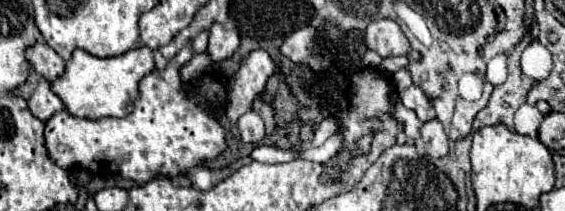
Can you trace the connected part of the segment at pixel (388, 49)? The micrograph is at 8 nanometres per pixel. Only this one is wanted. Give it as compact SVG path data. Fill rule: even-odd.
M380 19L372 21L366 29L364 37L368 49L376 51L380 57L394 57L394 55L406 55L410 49L410 43L406 35L402 33L400 25L392 19Z

